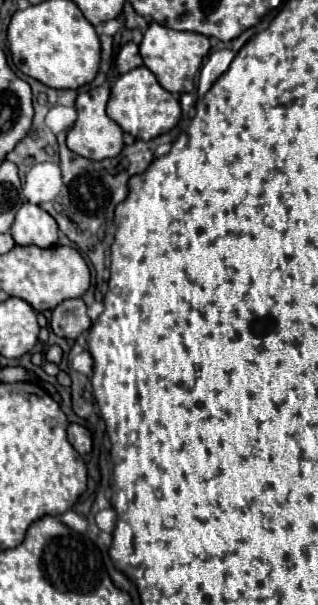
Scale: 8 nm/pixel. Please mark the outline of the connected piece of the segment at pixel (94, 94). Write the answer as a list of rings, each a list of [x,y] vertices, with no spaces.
[[[102,84],[98,88],[92,88],[88,92],[78,94],[76,98],[76,110],[78,110],[78,120],[74,122],[74,126],[68,130],[68,138],[66,144],[72,152],[88,158],[88,160],[104,160],[104,158],[112,158],[118,156],[120,150],[124,148],[124,140],[122,140],[122,128],[108,118],[106,114],[106,102],[108,102],[108,94],[110,94],[110,86]]]

